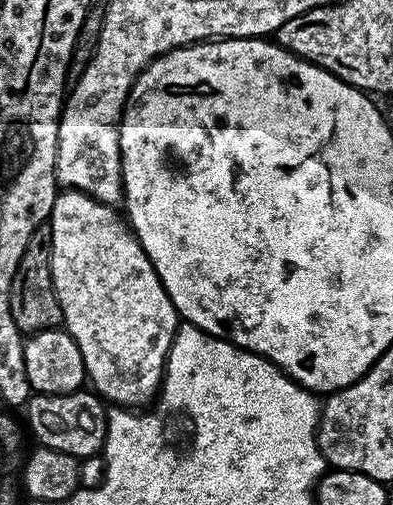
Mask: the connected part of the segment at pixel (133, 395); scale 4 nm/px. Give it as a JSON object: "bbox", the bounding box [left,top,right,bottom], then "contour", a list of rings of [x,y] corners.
{"bbox":[50,188,182,408],"contour":[[[64,188],[57,193],[50,225],[52,279],[64,317],[62,326],[78,344],[78,352],[82,352],[84,373],[90,386],[92,382],[91,389],[101,399],[112,401],[120,408],[147,407],[160,392],[164,365],[168,362],[176,327],[182,321],[166,288],[162,288],[162,280],[154,264],[150,264],[142,244],[121,211],[94,200],[80,190]]]}

